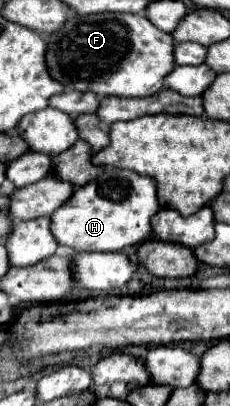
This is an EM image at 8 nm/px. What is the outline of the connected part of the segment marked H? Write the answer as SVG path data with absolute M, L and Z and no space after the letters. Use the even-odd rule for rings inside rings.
M106 167L94 181L74 189L72 197L50 215L50 231L58 245L66 245L76 253L122 251L150 237L150 217L158 209L156 183L152 179L126 169Z

